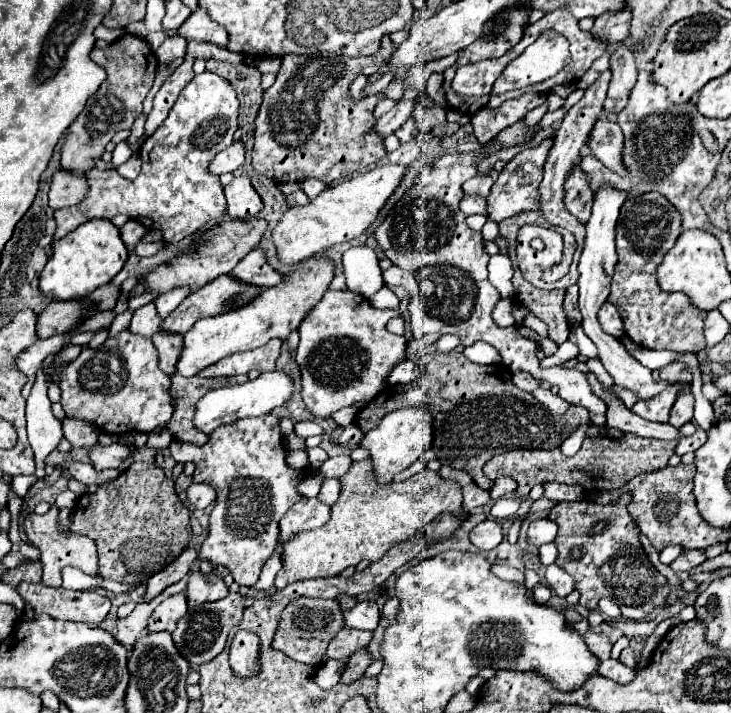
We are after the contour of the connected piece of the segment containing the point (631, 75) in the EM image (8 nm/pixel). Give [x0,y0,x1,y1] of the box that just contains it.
[604,43,638,113]

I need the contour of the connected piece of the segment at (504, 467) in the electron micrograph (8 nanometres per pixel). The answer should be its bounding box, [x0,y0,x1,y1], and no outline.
[484,433,676,497]

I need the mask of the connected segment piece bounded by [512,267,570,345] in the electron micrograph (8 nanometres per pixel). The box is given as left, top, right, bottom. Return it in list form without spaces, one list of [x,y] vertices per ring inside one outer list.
[[[514,267],[512,283],[516,289],[516,301],[520,301],[524,307],[528,307],[536,317],[540,317],[548,325],[550,339],[554,339],[558,345],[564,343],[570,333],[570,323],[562,309],[564,291],[536,289],[528,279],[524,279],[524,275],[518,267]]]

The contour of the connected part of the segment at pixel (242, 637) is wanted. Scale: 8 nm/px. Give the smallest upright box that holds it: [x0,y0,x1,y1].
[229,630,260,677]

